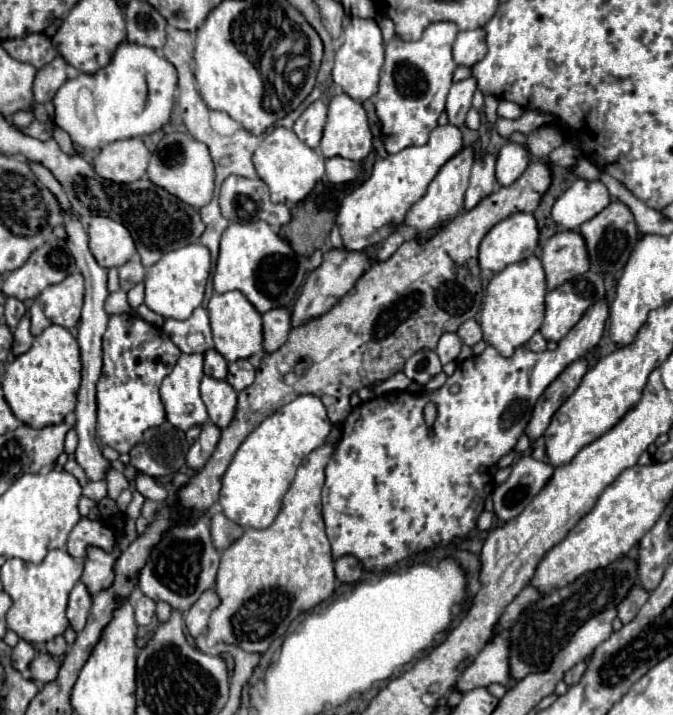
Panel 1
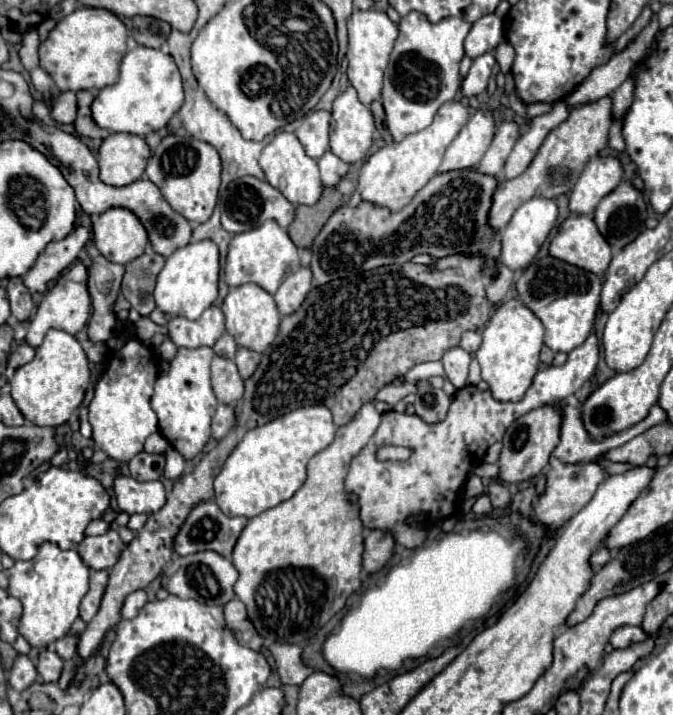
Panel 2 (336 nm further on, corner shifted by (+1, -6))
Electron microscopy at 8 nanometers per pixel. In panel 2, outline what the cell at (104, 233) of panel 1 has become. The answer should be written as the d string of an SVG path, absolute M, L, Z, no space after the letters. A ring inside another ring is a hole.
M107 209L103 215L95 217L93 239L97 249L107 261L129 263L145 253L149 243L145 227L129 209Z

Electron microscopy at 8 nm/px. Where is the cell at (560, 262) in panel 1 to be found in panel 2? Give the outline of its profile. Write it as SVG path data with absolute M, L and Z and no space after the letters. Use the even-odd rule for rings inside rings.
M571 215L553 237L549 255L603 275L611 263L611 245L601 237L593 217Z

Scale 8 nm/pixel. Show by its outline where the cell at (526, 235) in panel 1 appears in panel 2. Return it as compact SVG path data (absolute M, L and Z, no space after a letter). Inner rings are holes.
M533 197L527 203L523 203L511 217L511 221L507 223L505 229L499 231L499 239L501 239L501 263L507 265L509 269L525 269L535 255L539 253L539 247L543 245L543 241L547 239L549 231L553 229L557 221L557 205L553 199L543 199L543 197Z

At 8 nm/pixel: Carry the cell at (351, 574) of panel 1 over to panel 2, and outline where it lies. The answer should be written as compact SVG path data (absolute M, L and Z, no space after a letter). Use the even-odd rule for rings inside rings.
M371 529L365 535L365 553L363 553L363 569L369 573L379 571L393 555L395 539L389 531Z

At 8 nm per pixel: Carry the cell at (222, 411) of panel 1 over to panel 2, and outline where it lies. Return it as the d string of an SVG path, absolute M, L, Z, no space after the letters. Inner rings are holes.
M215 355L211 363L211 383L217 399L221 403L233 405L243 397L243 379L239 377L237 365L233 359Z

